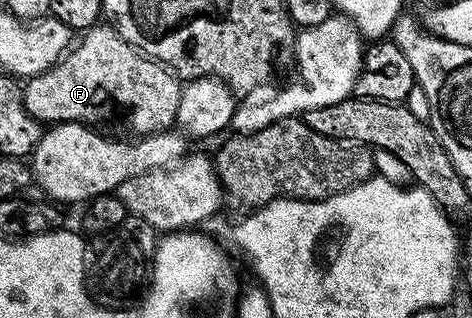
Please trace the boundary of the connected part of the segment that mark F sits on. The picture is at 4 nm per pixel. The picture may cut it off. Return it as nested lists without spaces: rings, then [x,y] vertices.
[[[96,24],[82,35],[83,38],[74,43],[60,57],[56,66],[50,66],[45,72],[34,74],[26,79],[23,86],[25,108],[40,124],[58,124],[61,122],[82,122],[99,124],[115,109],[123,113],[129,129],[135,136],[161,134],[175,126],[177,104],[181,100],[181,82],[161,62],[148,58],[146,54],[130,46],[110,25]]]

